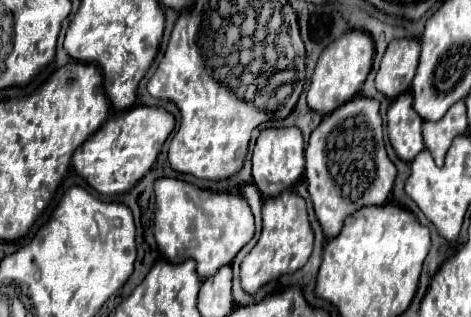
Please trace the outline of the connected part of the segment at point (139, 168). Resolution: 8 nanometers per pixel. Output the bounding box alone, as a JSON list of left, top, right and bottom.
[73,106,175,194]

